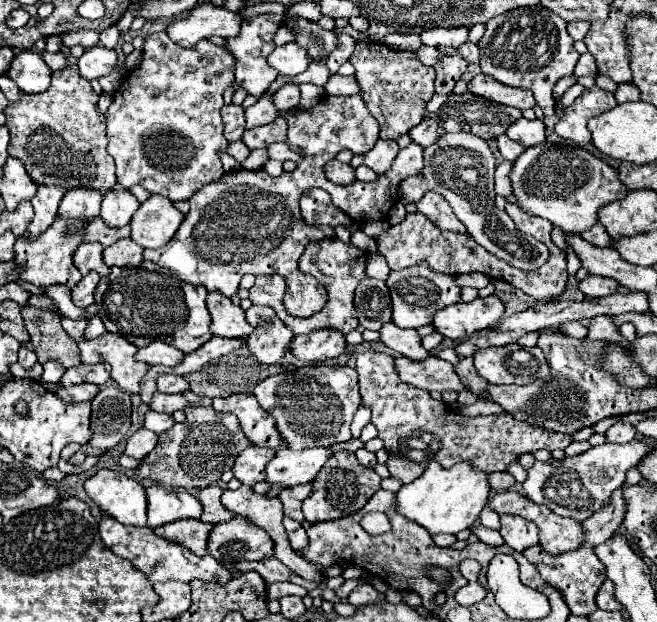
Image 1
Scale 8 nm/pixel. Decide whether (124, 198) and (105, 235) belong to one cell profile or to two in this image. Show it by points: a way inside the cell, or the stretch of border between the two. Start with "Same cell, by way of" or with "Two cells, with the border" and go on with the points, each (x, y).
Two cells, with the border (100, 217), (102, 220), (104, 220), (104, 222), (107, 225), (110, 225), (112, 228), (122, 228), (122, 226), (129, 225)

